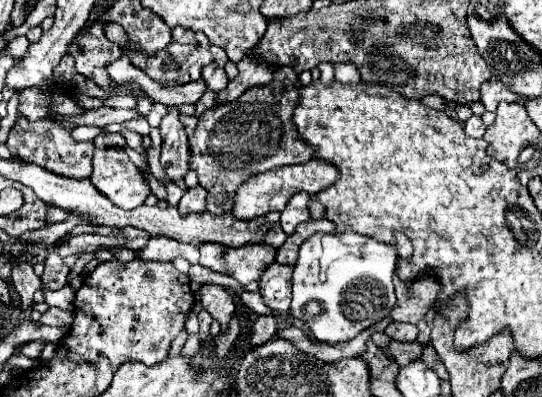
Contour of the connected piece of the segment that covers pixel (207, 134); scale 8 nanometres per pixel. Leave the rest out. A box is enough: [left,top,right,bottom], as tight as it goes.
[190,82,312,214]

